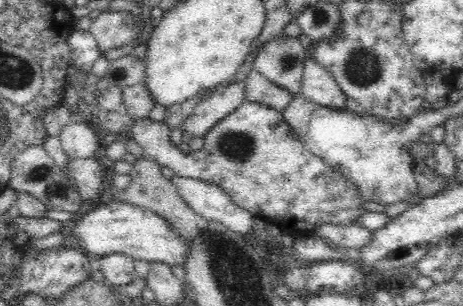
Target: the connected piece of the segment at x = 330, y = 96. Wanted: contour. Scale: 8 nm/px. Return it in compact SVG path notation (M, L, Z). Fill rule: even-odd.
M311 57L305 62L301 87L300 95L315 105L344 109L348 99L339 89L335 78Z

